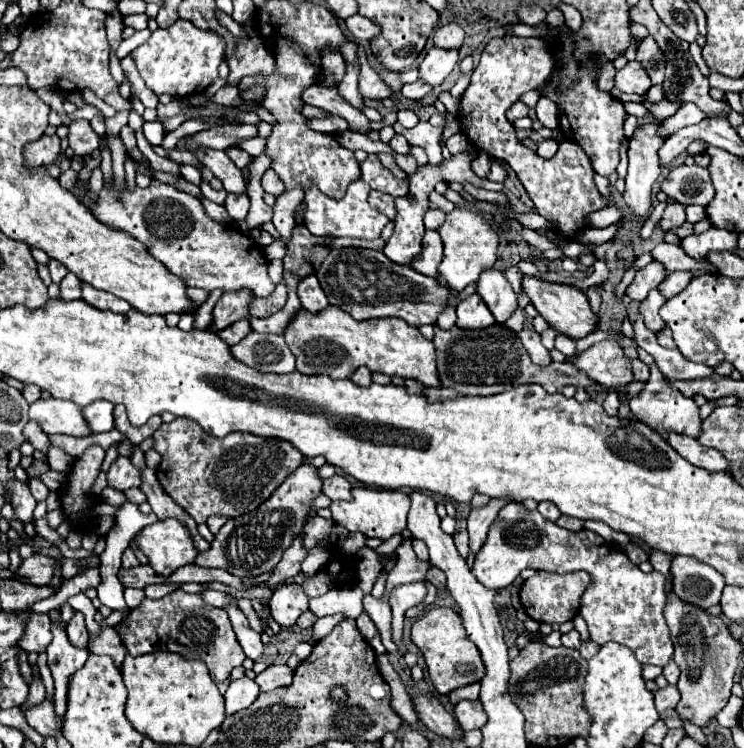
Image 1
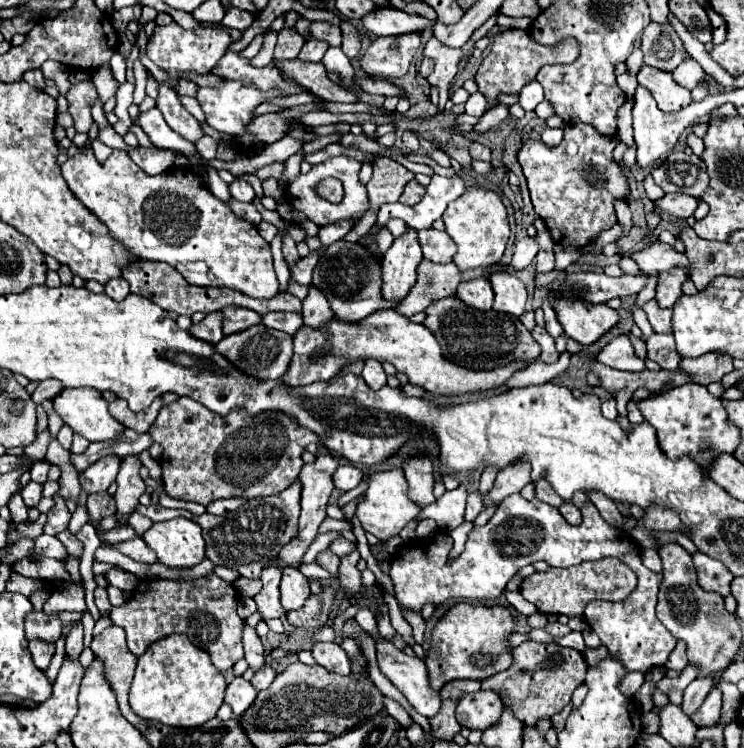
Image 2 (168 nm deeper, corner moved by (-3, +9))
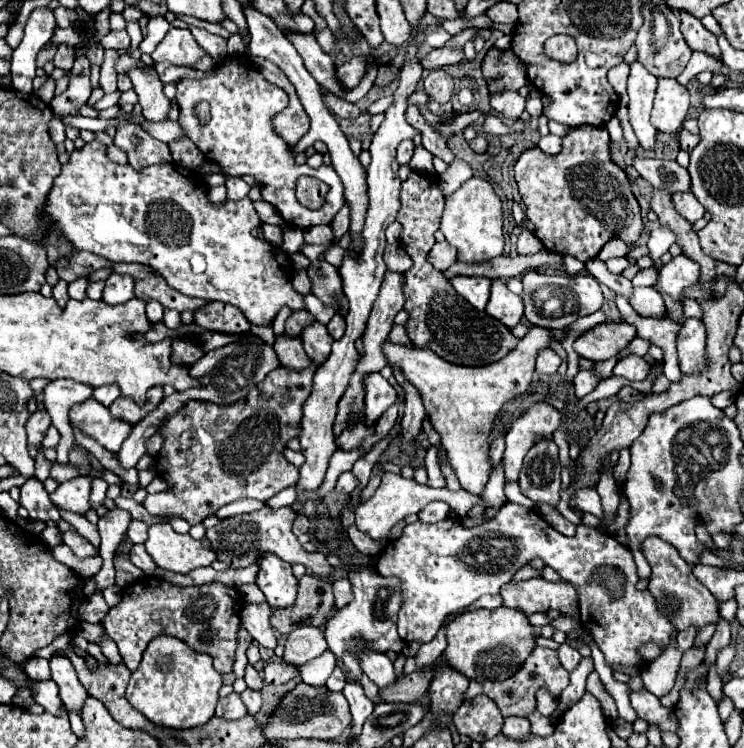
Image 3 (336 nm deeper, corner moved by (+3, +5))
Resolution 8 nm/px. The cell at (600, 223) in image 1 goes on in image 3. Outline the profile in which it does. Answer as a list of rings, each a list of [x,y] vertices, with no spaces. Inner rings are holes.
[[[691,190],[673,194],[673,204],[677,206],[677,210],[679,210],[689,222],[697,222],[697,220],[703,218],[703,214],[705,214],[705,208],[701,206],[701,202],[695,198],[695,194],[693,194]]]

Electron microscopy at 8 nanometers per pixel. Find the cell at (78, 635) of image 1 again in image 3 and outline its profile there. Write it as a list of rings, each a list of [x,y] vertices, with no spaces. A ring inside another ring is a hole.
[[[53,656],[49,662],[51,662],[53,680],[61,690],[63,704],[67,706],[69,712],[81,714],[81,708],[85,706],[85,700],[89,698],[89,694],[85,686],[79,682],[73,664],[69,664],[69,660],[63,656]]]

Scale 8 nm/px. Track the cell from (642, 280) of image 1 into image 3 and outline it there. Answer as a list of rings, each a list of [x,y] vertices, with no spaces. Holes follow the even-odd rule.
[[[529,270],[521,278],[523,282],[523,306],[525,306],[525,318],[533,326],[543,328],[567,328],[577,318],[593,314],[603,304],[603,292],[601,286],[593,276],[559,276],[559,274],[541,274],[537,270]]]

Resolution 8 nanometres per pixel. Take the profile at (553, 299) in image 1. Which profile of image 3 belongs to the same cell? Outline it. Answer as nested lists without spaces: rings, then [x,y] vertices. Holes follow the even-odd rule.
[[[599,324],[579,336],[573,344],[575,352],[581,358],[593,360],[593,362],[603,362],[609,358],[615,358],[627,344],[637,336],[637,330],[627,324]]]

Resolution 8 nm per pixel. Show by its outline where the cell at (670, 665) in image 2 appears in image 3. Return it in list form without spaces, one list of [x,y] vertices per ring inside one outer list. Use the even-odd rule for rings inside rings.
[[[687,628],[687,630],[681,630],[679,636],[677,636],[677,644],[681,648],[681,652],[689,650],[695,642],[695,636],[697,636],[697,628]]]

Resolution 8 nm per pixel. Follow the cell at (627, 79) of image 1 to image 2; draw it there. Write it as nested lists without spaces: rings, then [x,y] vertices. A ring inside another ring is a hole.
[[[641,66],[637,72],[637,82],[653,94],[657,106],[663,112],[675,112],[691,104],[691,92],[677,86],[669,72],[659,72],[651,66]]]

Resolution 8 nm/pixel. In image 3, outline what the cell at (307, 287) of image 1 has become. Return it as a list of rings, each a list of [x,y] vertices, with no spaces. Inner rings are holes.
[[[315,322],[309,328],[305,328],[305,332],[301,334],[301,342],[303,342],[303,348],[305,348],[307,356],[317,366],[321,366],[327,360],[329,352],[331,352],[333,338],[329,336],[329,332],[325,332],[325,326],[323,324]]]

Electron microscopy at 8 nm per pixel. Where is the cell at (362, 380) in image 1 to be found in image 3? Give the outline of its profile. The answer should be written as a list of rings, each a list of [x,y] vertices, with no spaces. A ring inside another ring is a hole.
[[[369,374],[365,378],[365,426],[373,428],[383,412],[397,402],[395,388],[379,374]]]

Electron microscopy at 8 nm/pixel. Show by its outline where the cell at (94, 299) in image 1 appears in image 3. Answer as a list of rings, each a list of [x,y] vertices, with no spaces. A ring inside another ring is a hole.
[[[111,274],[105,280],[105,290],[103,290],[103,300],[107,304],[125,304],[127,300],[135,298],[133,294],[133,278],[127,274]]]

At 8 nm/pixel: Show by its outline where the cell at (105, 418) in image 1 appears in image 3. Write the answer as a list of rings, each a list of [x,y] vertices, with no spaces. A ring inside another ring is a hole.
[[[111,384],[111,386],[99,386],[95,392],[93,392],[93,398],[97,398],[103,406],[111,406],[115,402],[115,398],[119,398],[121,392],[119,392],[119,386]]]

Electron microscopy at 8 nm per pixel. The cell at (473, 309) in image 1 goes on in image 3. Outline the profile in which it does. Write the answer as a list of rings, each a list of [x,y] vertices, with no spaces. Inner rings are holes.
[[[455,276],[451,280],[453,288],[465,298],[469,300],[469,304],[473,304],[477,310],[483,310],[487,300],[489,300],[489,288],[491,288],[491,280],[489,278],[479,278],[479,276]]]

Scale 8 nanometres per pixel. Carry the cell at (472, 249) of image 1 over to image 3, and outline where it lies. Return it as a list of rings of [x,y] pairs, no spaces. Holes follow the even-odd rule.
[[[471,178],[453,194],[445,196],[441,232],[445,240],[459,250],[461,262],[487,262],[503,252],[502,201],[485,178]]]

